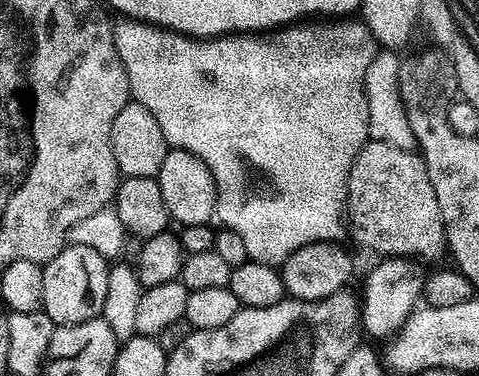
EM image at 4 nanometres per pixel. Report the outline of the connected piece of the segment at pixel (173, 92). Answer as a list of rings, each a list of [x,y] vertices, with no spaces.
[[[123,20],[115,26],[115,47],[129,76],[131,98],[145,104],[145,108],[153,112],[161,132],[165,132],[168,147],[193,152],[193,156],[200,158],[205,168],[209,168],[217,192],[215,218],[221,220],[223,226],[233,228],[237,236],[241,236],[247,257],[252,262],[279,268],[283,265],[283,259],[297,252],[297,248],[305,248],[305,244],[339,242],[342,234],[344,237],[349,172],[353,168],[355,157],[369,141],[369,100],[366,99],[365,76],[377,51],[375,37],[362,20],[344,22],[347,23],[335,30],[287,28],[282,31],[283,42],[270,42],[267,39],[270,37],[250,34],[224,34],[222,38],[189,38],[186,34],[177,34],[173,30],[148,26],[145,22],[134,20]]]

